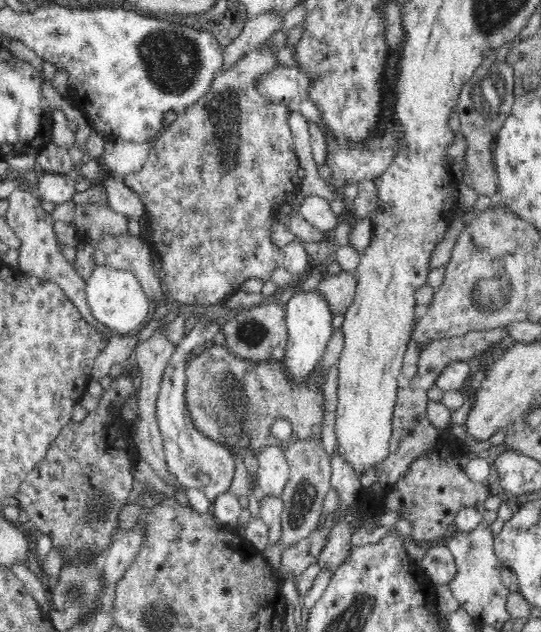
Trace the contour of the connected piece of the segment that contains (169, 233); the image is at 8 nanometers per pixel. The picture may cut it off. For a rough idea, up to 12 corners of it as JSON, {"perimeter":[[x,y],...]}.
{"perimeter":[[260,44],[122,178],[180,304],[283,261],[303,174]]}

